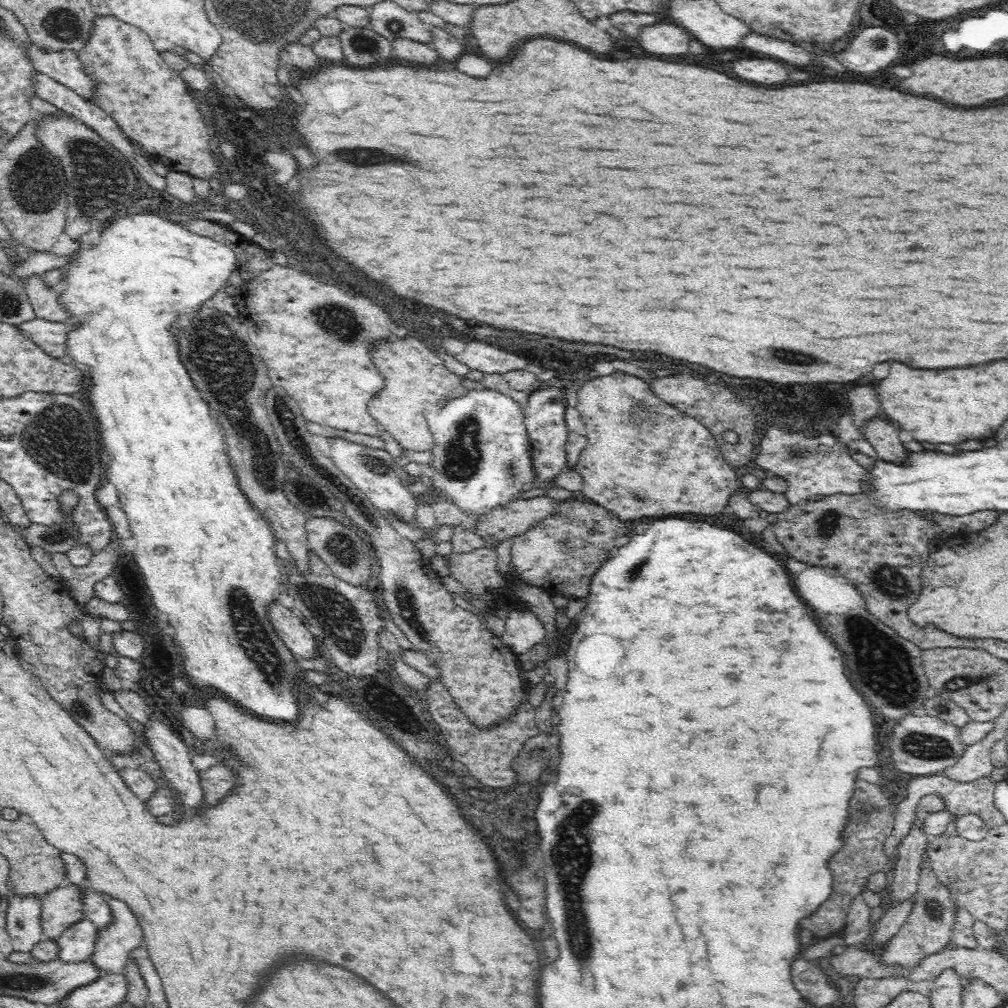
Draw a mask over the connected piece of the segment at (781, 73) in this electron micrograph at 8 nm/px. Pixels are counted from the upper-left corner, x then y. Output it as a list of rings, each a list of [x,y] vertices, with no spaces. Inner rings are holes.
[[[736,60],[734,74],[758,84],[778,84],[788,78],[788,70],[772,60]]]

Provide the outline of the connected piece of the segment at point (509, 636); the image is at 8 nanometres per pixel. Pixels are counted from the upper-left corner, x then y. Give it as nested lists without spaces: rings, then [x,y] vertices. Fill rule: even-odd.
[[[511,610],[504,619],[506,633],[502,642],[517,655],[526,653],[546,637],[543,621],[530,610]]]

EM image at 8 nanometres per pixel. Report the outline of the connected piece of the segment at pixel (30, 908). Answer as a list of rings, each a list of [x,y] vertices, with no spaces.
[[[34,896],[7,898],[6,930],[16,952],[30,953],[38,944],[46,940],[41,921],[41,901]]]

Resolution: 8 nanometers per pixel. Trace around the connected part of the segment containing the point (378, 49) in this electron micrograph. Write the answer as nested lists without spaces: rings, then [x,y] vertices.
[[[342,27],[336,36],[341,41],[344,60],[352,66],[384,64],[392,54],[392,40],[384,38],[371,28]]]

